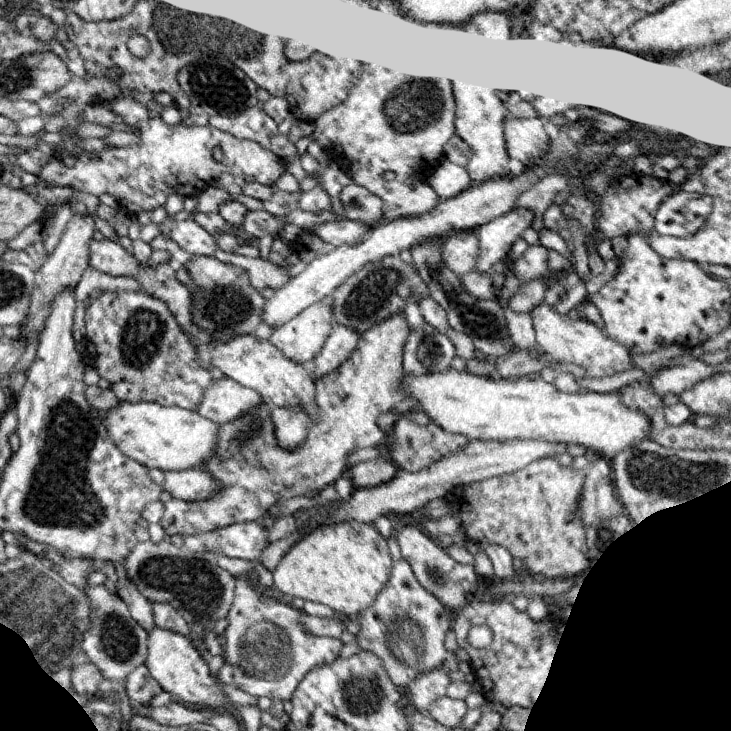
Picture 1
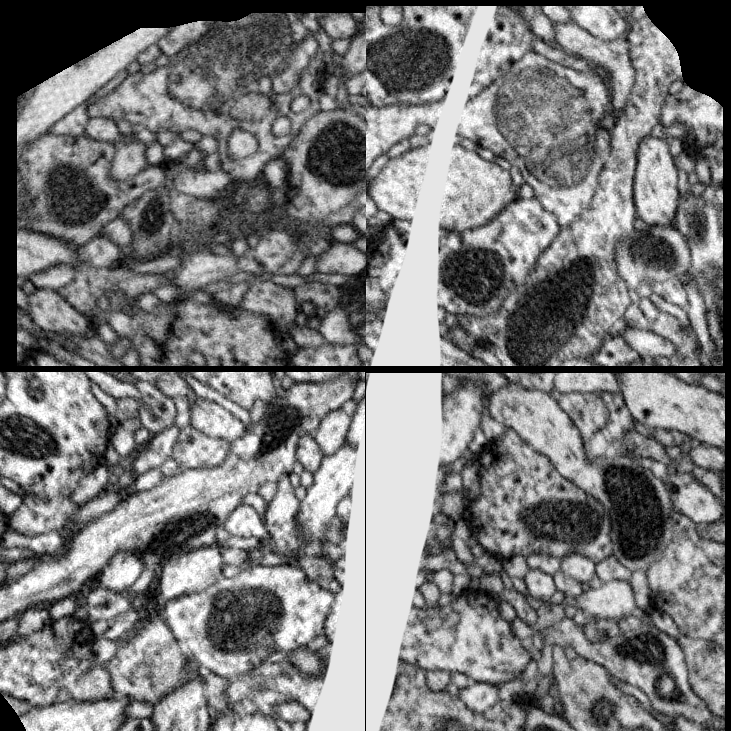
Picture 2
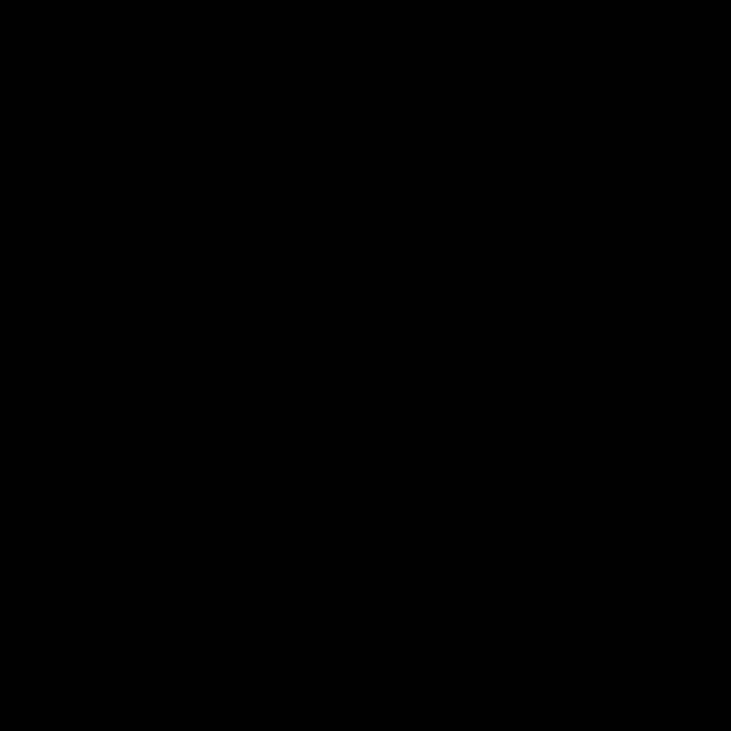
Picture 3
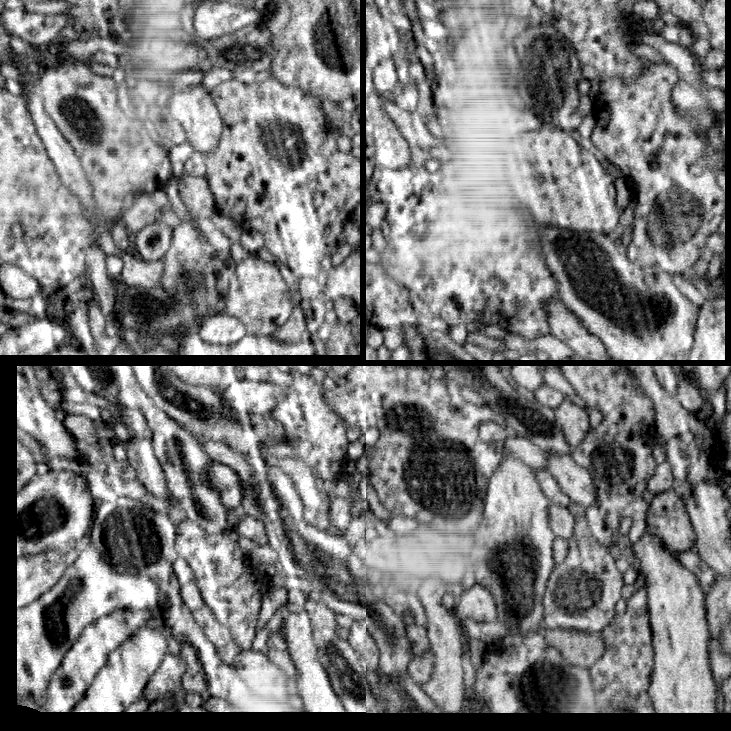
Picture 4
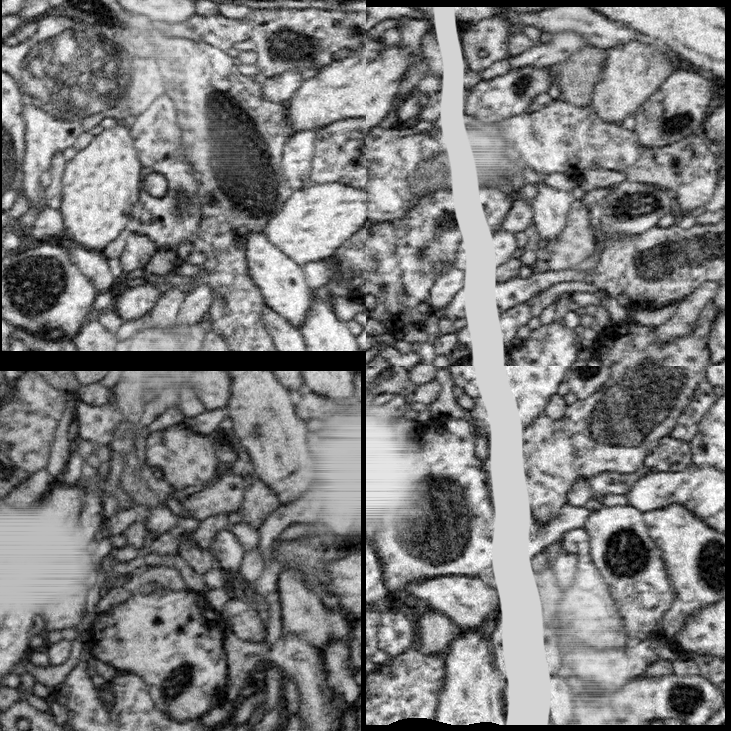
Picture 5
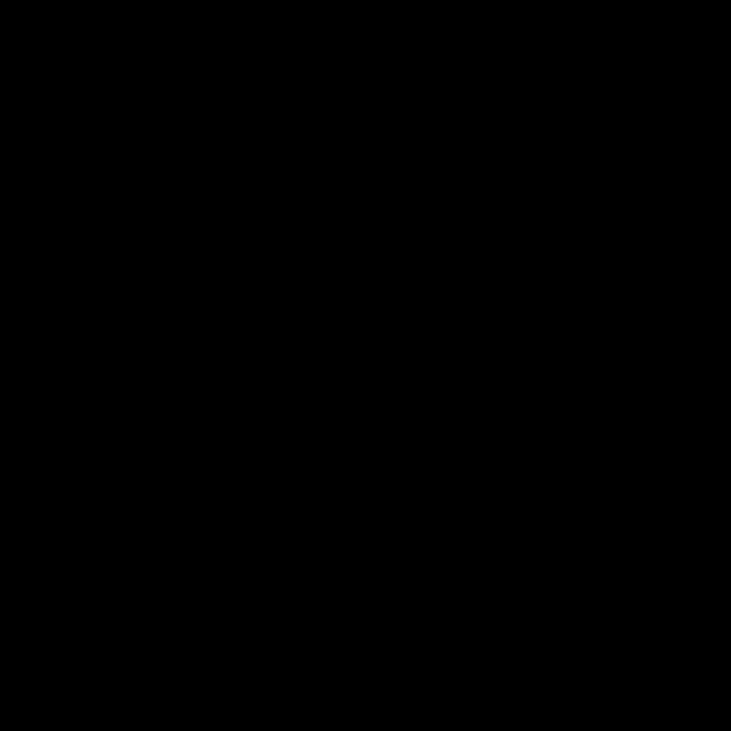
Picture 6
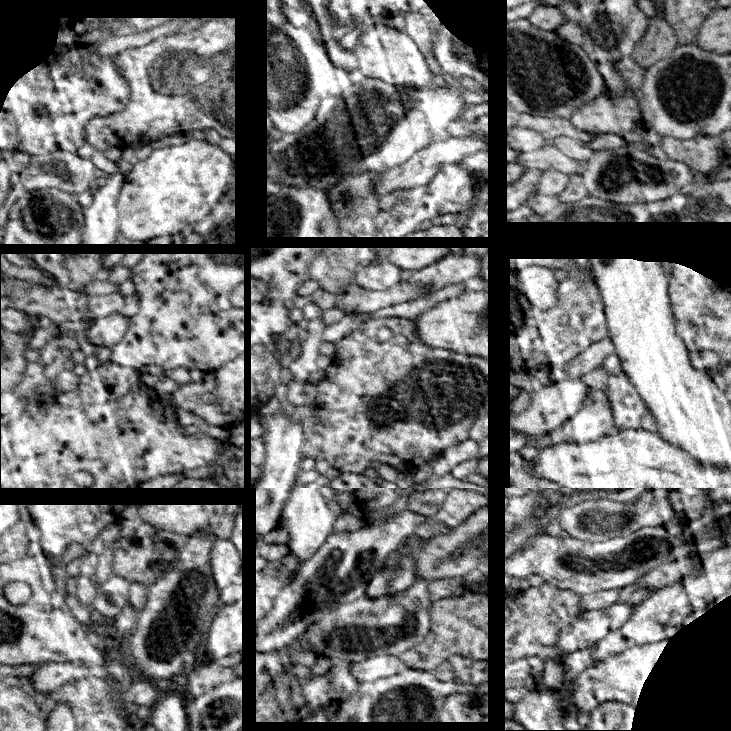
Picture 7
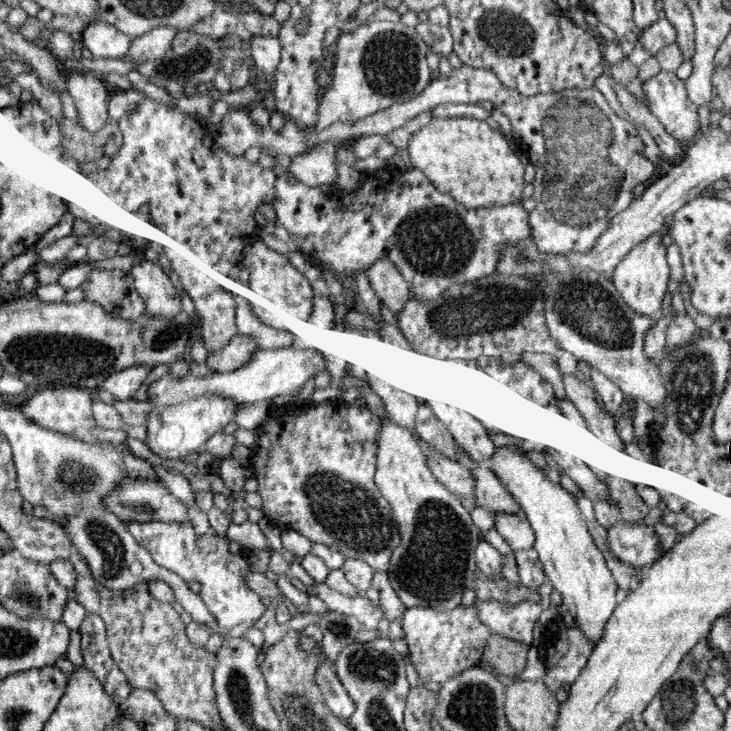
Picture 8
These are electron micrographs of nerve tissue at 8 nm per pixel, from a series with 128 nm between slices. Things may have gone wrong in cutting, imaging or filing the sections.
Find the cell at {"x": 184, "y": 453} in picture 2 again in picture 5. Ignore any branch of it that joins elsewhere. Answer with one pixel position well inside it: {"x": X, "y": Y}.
{"x": 259, "y": 501}

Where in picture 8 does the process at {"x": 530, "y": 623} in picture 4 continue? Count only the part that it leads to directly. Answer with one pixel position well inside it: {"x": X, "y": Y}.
{"x": 433, "y": 568}

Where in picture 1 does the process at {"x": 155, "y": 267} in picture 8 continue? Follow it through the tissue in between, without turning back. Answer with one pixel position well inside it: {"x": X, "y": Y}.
{"x": 579, "y": 341}

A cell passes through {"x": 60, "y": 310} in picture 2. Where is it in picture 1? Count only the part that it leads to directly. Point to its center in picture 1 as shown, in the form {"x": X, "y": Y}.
{"x": 717, "y": 394}

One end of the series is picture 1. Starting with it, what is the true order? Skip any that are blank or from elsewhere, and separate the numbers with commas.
1, 5, 2, 8, 7, 4

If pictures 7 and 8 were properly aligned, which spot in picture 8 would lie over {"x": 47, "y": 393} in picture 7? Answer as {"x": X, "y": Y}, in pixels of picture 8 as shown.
{"x": 216, "y": 129}

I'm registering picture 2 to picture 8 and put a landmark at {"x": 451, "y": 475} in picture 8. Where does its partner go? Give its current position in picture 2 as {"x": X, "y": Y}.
{"x": 611, "y": 436}

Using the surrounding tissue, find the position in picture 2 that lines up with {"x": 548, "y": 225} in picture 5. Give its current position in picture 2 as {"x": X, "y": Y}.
{"x": 608, "y": 593}

